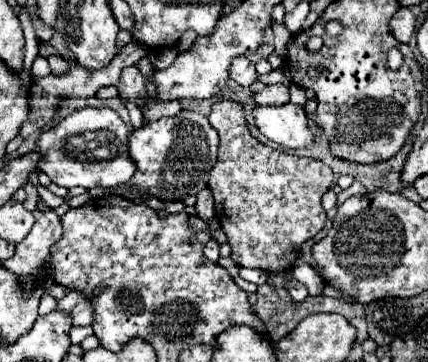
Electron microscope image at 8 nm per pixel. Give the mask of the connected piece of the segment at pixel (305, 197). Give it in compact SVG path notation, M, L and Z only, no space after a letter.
M217 100L211 106L209 114L211 126L219 132L219 156L217 164L209 174L209 190L215 198L215 212L221 228L229 238L229 246L233 250L231 260L239 266L261 268L265 272L281 272L291 270L299 256L299 248L305 240L313 238L325 226L325 208L321 206L321 196L333 186L333 172L327 164L313 158L299 158L295 154L275 150L271 146L261 144L249 132L245 120L245 108L237 100Z

